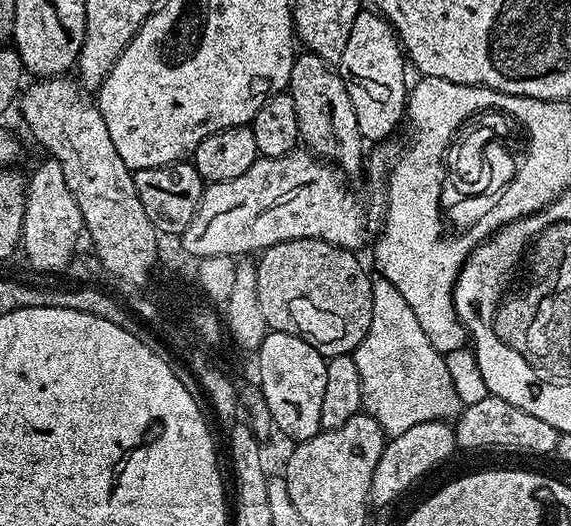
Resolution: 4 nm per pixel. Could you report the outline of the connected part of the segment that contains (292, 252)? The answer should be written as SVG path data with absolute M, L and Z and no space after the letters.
M320 239L281 241L265 248L254 269L257 301L268 328L309 341L324 357L351 355L373 321L371 275L355 255L354 250Z

